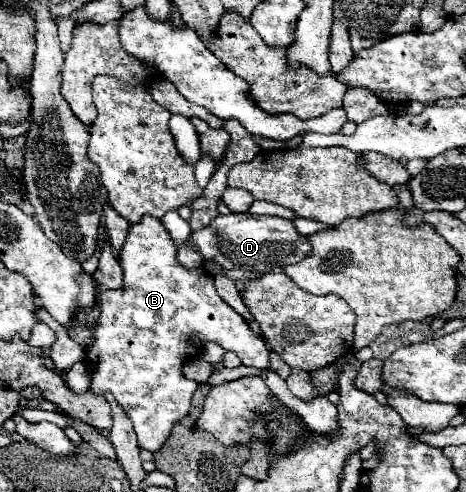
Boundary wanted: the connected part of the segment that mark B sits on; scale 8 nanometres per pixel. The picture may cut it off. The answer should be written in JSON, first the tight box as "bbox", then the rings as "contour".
{"bbox":[88,215,270,453],"contour":[[[144,215],[140,223],[130,225],[126,241],[118,253],[118,263],[124,271],[124,287],[116,291],[104,289],[100,295],[100,321],[94,327],[94,339],[88,349],[88,369],[92,373],[92,391],[96,395],[114,395],[118,405],[134,423],[134,431],[138,435],[140,449],[156,453],[168,441],[172,427],[188,415],[192,395],[198,387],[196,381],[186,379],[183,366],[188,357],[197,353],[197,343],[214,343],[226,351],[235,352],[242,364],[261,370],[269,367],[270,350],[260,335],[254,331],[250,323],[236,313],[214,289],[212,277],[206,269],[184,269],[176,261],[176,245],[160,219],[152,215]]]}

